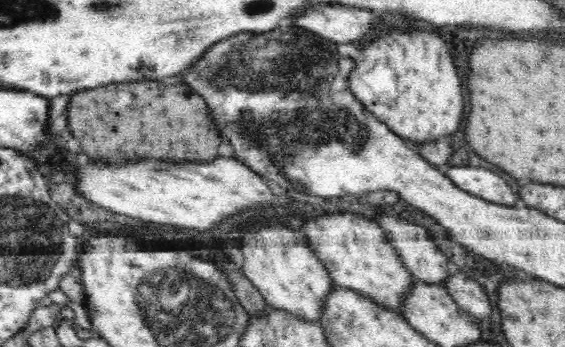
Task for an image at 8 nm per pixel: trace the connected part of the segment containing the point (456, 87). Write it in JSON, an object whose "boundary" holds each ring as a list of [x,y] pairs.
{"boundary":[[[399,27],[381,35],[379,41],[369,41],[361,47],[363,59],[355,59],[355,69],[350,70],[348,77],[349,91],[357,101],[363,104],[369,112],[389,126],[397,135],[412,145],[419,142],[441,141],[441,135],[449,135],[457,131],[457,125],[463,119],[463,93],[461,81],[457,77],[453,57],[447,51],[445,41],[441,41],[439,33]]]}

